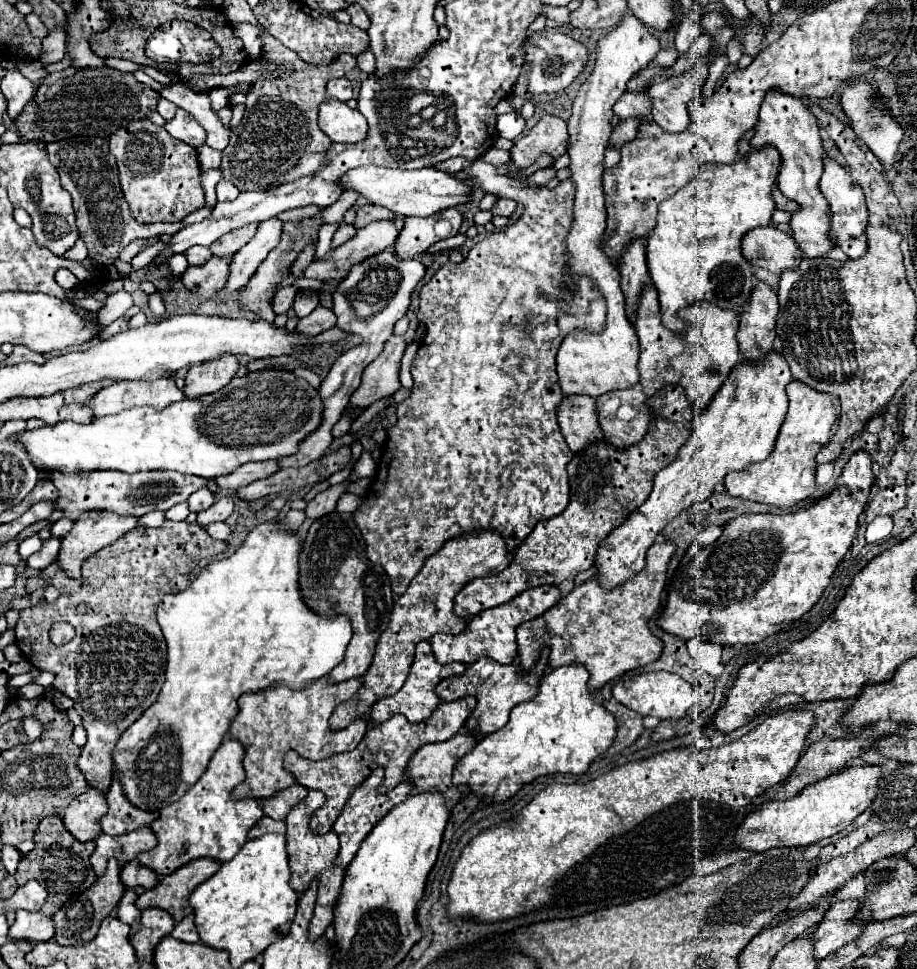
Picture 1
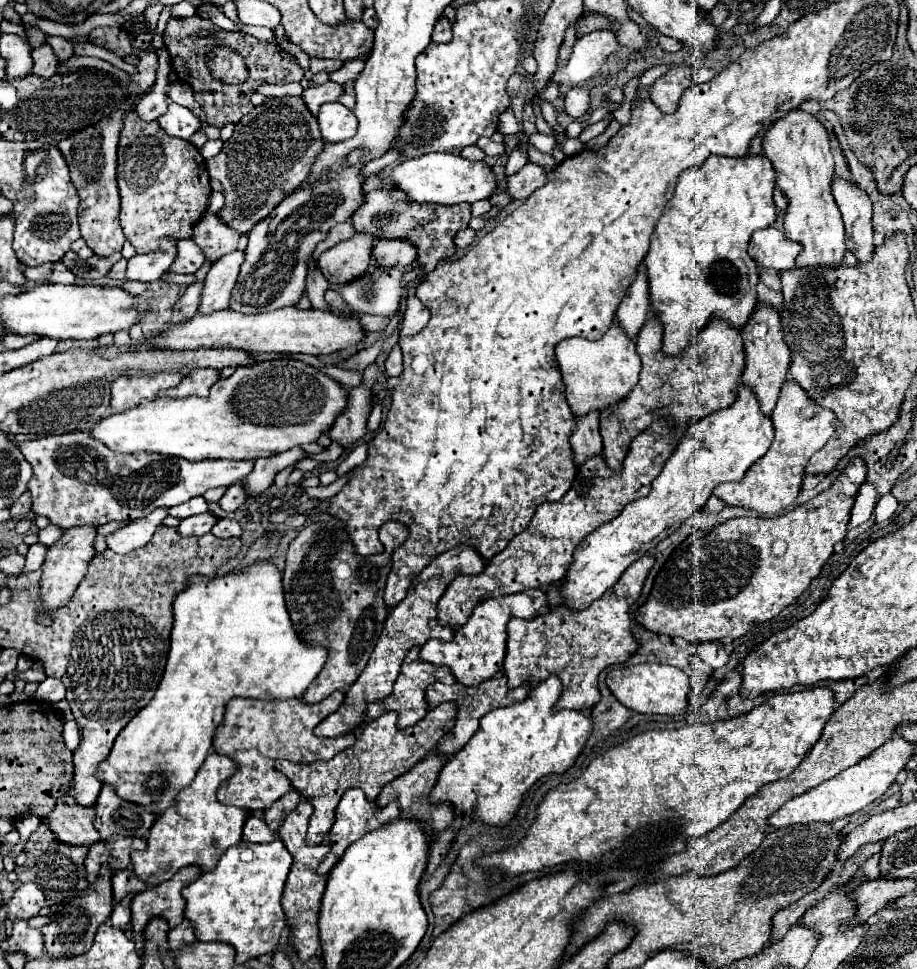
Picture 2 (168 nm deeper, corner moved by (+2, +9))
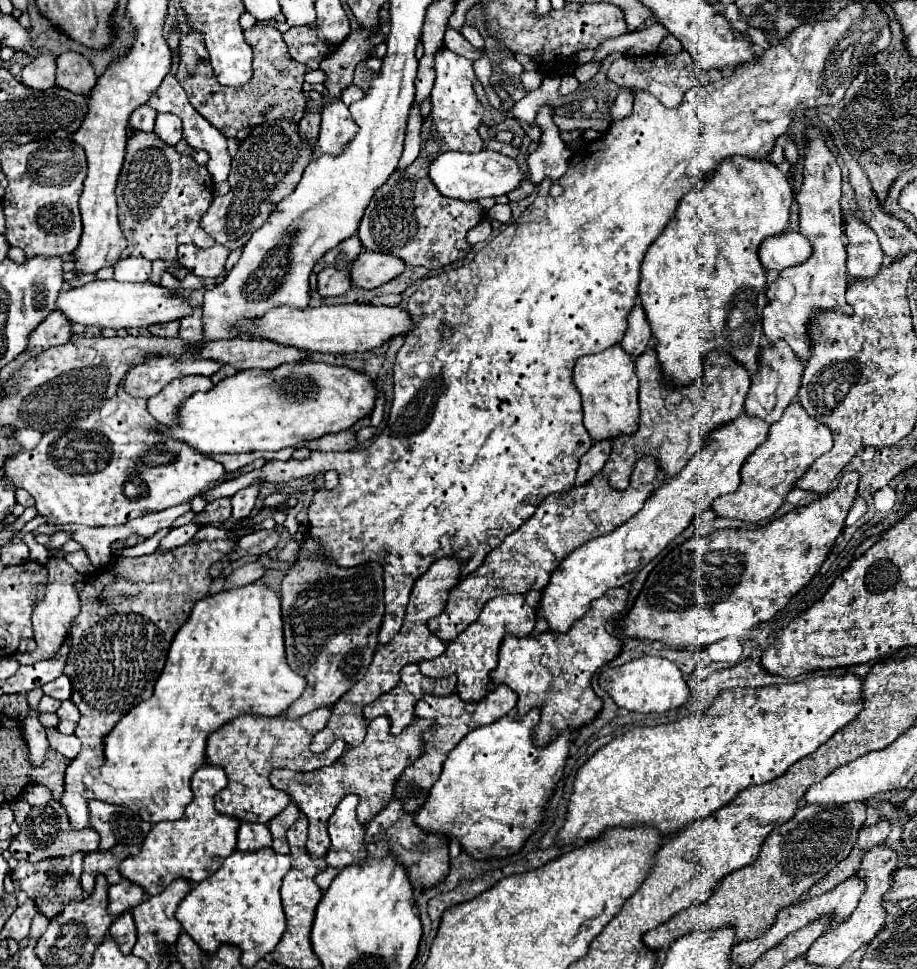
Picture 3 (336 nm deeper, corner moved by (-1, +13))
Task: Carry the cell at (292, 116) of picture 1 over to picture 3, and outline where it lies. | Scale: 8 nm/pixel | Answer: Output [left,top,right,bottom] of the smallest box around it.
[201,120,313,250]

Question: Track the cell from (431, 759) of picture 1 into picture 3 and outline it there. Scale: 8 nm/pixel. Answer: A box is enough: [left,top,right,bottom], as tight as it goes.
[367,798,449,886]

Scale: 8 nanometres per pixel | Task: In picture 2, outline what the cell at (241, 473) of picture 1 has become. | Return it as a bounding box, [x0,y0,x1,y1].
[16,430,254,530]

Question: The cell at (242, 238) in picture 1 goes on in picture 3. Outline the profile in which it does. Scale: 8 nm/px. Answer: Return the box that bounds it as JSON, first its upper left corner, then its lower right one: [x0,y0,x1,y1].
[177,242,231,278]

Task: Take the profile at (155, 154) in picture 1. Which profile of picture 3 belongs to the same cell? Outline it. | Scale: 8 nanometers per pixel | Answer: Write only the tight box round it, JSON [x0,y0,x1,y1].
[117,132,215,264]

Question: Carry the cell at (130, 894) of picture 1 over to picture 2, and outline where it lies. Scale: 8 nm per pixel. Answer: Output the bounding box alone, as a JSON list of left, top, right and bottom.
[110,896,132,938]

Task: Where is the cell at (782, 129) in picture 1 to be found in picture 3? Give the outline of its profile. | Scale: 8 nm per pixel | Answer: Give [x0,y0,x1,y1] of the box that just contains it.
[763,126,851,362]

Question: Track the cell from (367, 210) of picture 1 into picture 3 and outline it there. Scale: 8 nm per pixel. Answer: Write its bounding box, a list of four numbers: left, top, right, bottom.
[357,138,483,268]

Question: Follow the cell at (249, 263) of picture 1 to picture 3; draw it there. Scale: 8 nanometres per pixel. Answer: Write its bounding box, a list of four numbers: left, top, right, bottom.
[179,306,203,344]

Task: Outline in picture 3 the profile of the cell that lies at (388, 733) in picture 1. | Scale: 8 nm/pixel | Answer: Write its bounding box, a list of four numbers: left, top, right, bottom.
[269,716,435,858]

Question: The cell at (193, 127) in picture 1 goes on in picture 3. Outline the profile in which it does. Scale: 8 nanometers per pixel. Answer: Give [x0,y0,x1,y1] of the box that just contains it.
[155,112,183,144]

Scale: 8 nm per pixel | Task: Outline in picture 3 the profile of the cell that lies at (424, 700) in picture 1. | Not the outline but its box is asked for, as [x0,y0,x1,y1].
[363,664,457,734]

